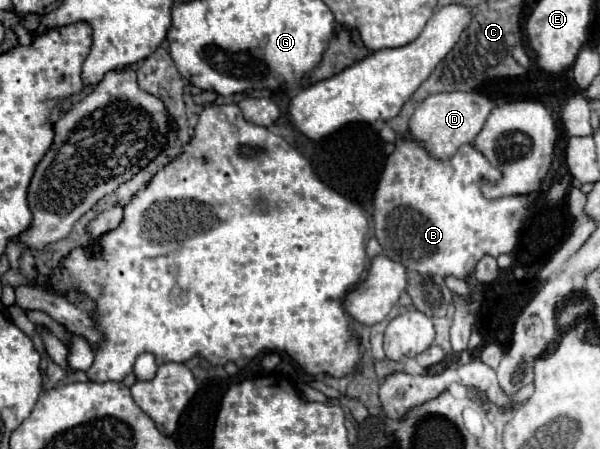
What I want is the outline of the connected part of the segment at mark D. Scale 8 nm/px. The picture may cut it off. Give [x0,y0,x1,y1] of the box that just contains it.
[409,92,497,160]

